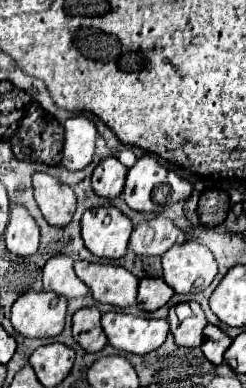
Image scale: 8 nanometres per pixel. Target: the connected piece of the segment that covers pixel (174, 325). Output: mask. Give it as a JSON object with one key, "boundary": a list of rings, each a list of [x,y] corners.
{"boundary":[[[190,302],[190,308],[192,308],[192,318],[188,318],[184,322],[178,322],[174,308],[170,310],[170,318],[168,318],[170,332],[174,334],[174,340],[178,342],[178,346],[186,346],[186,348],[194,348],[194,346],[202,344],[202,336],[204,336],[202,330],[208,324],[200,304]]]}

